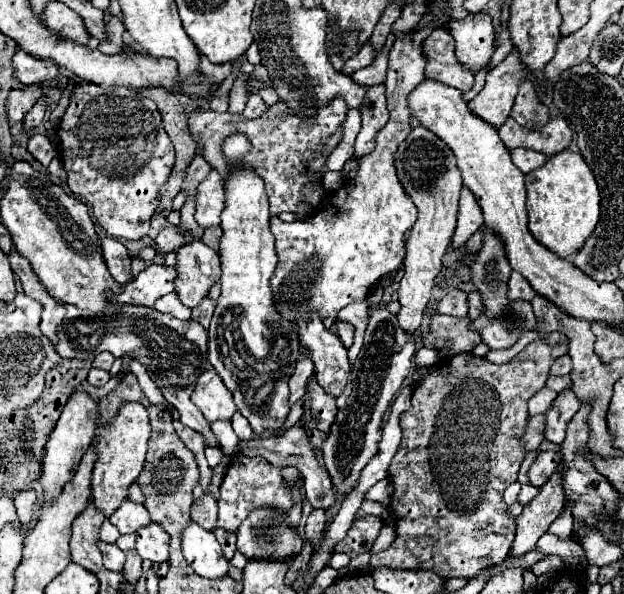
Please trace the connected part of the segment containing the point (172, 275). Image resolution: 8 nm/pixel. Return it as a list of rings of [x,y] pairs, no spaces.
[[[149,264],[139,276],[133,278],[133,282],[123,286],[121,294],[109,294],[109,300],[153,308],[157,298],[175,292],[175,286],[173,286],[175,278],[177,278],[175,268],[161,266],[161,264]]]

